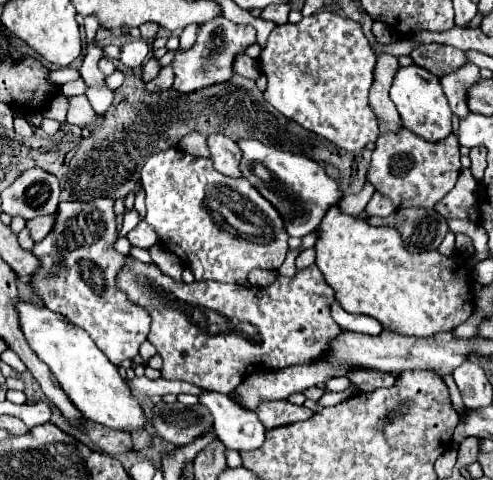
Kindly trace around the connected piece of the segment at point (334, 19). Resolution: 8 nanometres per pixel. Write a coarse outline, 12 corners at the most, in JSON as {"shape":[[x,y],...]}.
{"shape":[[319,10],[275,26],[265,98],[363,150],[377,56],[359,22]]}

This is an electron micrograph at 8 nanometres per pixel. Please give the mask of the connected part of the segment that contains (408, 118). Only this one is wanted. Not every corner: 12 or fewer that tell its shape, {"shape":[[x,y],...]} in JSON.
{"shape":[[399,68],[391,100],[403,126],[429,142],[451,134],[439,78]]}

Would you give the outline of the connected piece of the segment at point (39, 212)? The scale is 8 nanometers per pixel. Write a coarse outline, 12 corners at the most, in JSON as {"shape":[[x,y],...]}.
{"shape":[[25,170],[1,192],[3,212],[25,220],[53,214],[59,180]]}

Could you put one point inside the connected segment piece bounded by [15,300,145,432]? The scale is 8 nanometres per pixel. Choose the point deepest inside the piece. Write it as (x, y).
(92, 383)

